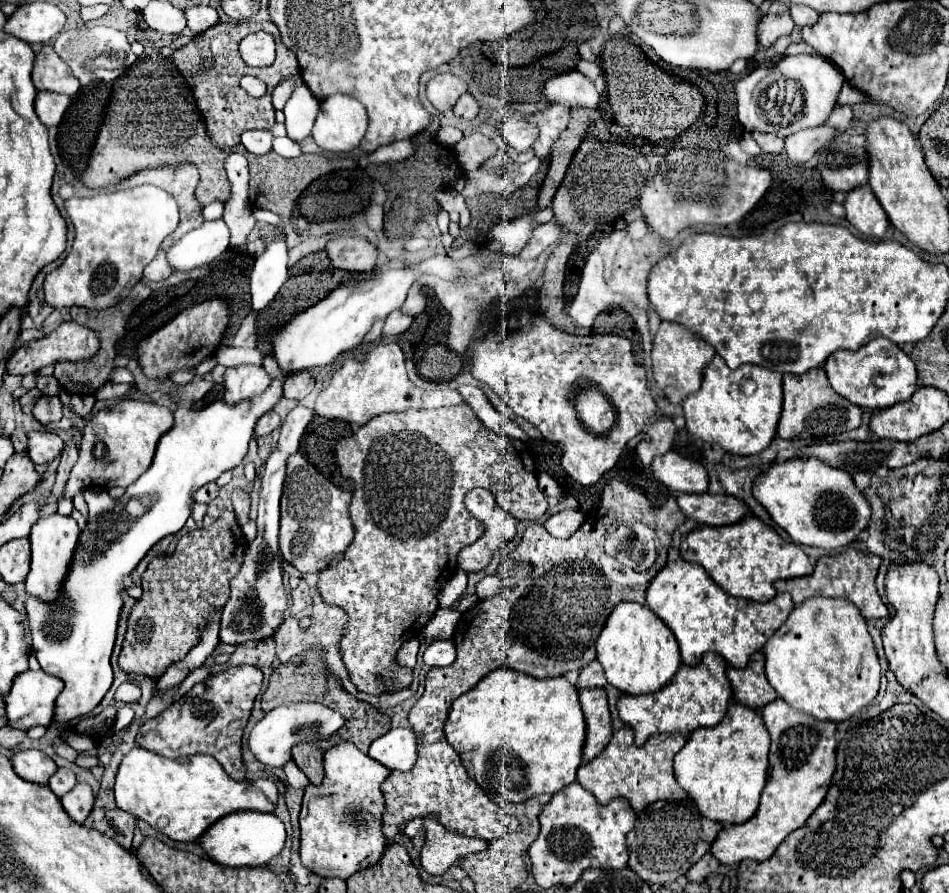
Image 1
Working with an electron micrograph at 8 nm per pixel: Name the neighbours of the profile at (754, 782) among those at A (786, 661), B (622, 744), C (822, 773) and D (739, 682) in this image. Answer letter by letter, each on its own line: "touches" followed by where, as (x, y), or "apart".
A: apart
B: touches (673, 770)
C: touches (767, 773)
D: touches (745, 706)

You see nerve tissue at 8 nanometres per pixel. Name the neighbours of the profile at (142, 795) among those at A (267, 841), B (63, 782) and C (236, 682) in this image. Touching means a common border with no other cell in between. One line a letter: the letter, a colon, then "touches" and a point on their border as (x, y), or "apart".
A: touches (232, 813)
B: apart
C: touches (194, 754)

